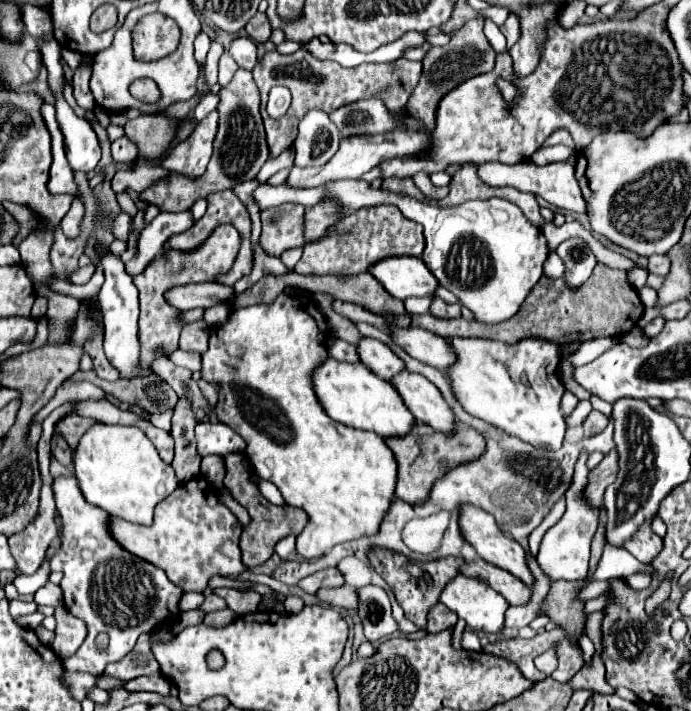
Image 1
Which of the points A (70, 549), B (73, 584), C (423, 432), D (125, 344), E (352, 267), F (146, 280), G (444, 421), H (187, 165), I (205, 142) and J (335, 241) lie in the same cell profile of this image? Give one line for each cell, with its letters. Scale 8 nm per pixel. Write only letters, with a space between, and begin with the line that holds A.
A B
C
D
E J
F
G
H I

